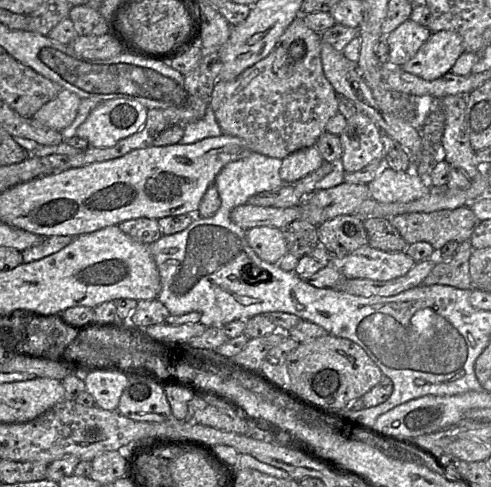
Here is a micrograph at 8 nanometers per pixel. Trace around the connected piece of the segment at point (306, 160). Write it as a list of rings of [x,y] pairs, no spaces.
[[[314,146],[297,150],[282,159],[279,175],[284,184],[293,184],[298,179],[316,170],[324,159]]]

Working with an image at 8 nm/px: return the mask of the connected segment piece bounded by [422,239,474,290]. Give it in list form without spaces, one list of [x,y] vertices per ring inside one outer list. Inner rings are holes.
[[[469,240],[460,243],[456,254],[449,260],[438,260],[422,285],[449,285],[459,289],[473,289],[469,260],[473,250]]]

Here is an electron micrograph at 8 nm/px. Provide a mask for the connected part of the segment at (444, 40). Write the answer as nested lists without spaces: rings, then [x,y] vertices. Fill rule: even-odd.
[[[435,32],[401,68],[419,78],[432,81],[451,72],[464,52],[463,39],[458,33]]]

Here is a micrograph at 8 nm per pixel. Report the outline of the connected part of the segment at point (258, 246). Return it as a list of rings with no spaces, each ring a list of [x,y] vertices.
[[[258,226],[246,230],[250,247],[263,260],[277,264],[287,251],[287,243],[281,228]]]

